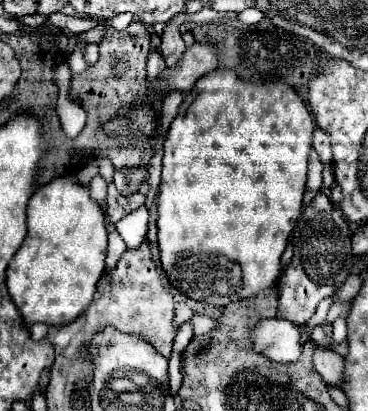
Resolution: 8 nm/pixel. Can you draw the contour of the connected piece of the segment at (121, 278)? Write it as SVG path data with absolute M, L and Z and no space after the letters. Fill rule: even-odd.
M143 241L137 249L127 249L117 267L107 271L97 285L93 303L89 305L89 323L79 323L73 321L69 325L63 327L55 327L55 335L53 337L53 345L55 351L77 351L77 347L81 347L81 343L85 343L85 339L91 339L101 333L105 327L113 327L121 333L127 335L139 335L143 339L149 339L149 343L153 343L153 347L165 357L169 359L173 353L173 339L177 333L175 327L175 299L173 293L163 285L163 275L159 273L149 243Z

